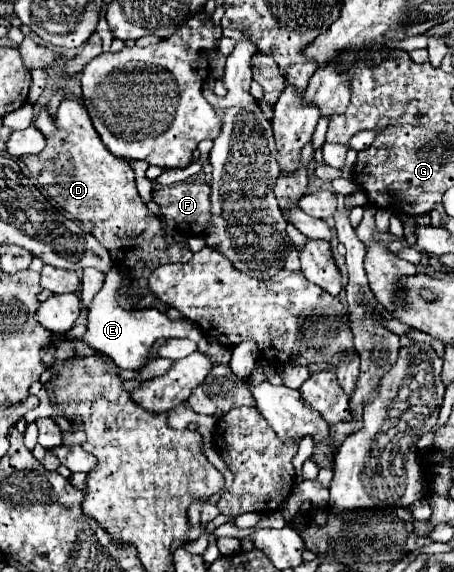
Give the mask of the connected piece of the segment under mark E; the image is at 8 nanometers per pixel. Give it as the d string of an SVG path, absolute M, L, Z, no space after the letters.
M112 267L106 273L104 287L94 295L90 307L88 307L88 329L82 337L84 342L96 351L112 357L112 361L120 369L140 369L150 355L150 347L156 339L168 337L168 339L202 339L204 333L198 329L196 323L190 319L178 319L170 321L164 313L158 309L144 309L144 311L130 311L118 305L118 291L124 287L124 279L116 267Z

